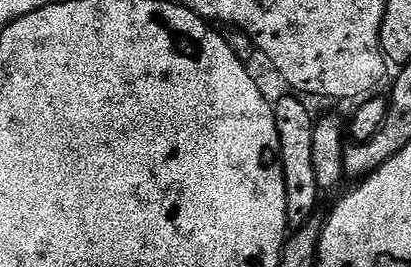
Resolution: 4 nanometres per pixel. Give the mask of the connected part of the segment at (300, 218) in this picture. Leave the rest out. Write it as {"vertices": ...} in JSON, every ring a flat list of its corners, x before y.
{"vertices":[[289,95,293,97,281,97,275,101,273,105,273,114,275,115,275,127,279,131,279,147,281,148,281,166,283,167,283,175,285,176,285,186,287,187,287,219,290,226,300,227,306,225,308,221,314,220,317,209,317,186,319,180,315,175,315,167,317,164,311,155,311,146,315,139,315,117,309,114,309,109,304,105,302,98,297,95]]}

